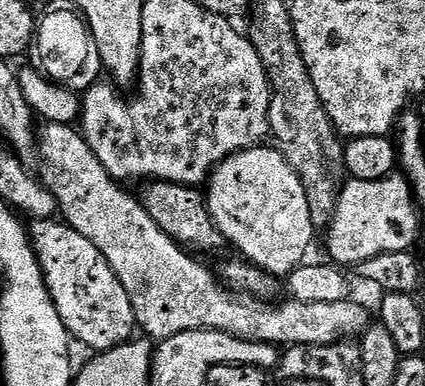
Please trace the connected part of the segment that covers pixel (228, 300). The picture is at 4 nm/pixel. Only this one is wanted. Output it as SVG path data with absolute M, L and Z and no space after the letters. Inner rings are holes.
M45 122L38 134L37 160L42 161L40 180L54 197L57 208L67 225L71 225L84 239L93 243L100 255L108 259L116 279L128 291L128 299L132 299L132 311L137 328L142 329L147 338L161 343L172 335L180 335L184 331L197 329L215 329L245 341L263 341L269 345L289 347L291 345L331 345L337 341L361 338L370 328L370 313L355 299L347 299L340 303L304 303L286 299L283 305L267 303L257 299L243 299L235 295L217 276L214 277L201 265L197 256L191 255L183 246L177 245L144 211L141 200L129 193L114 180L112 175L96 159L92 147L88 147L86 138L74 125Z

